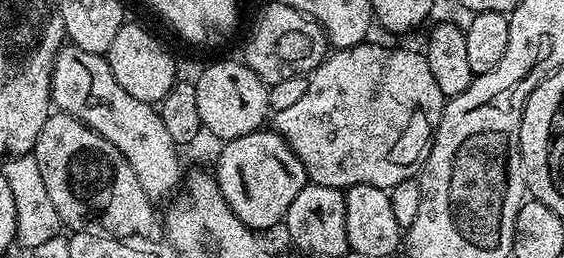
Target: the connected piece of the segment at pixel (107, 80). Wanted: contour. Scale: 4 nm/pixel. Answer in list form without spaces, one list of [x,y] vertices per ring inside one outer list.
[[[63,44],[54,60],[50,99],[55,110],[80,119],[92,127],[92,131],[104,135],[104,139],[108,139],[108,143],[128,159],[128,167],[136,171],[140,187],[144,187],[151,199],[169,198],[179,188],[184,177],[184,168],[178,162],[180,149],[172,135],[168,135],[161,112],[151,102],[128,95],[128,91],[116,83],[116,75],[112,75],[103,54]]]

